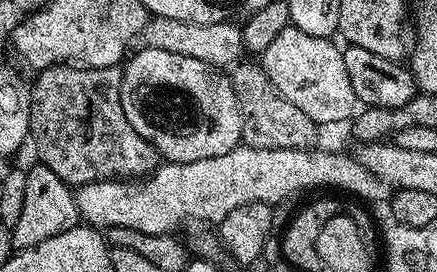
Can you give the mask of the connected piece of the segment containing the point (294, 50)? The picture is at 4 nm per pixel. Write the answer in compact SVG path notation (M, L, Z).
M290 26L282 30L282 34L278 34L262 53L262 67L270 82L274 82L278 94L282 94L286 102L294 102L294 106L298 106L298 110L317 126L351 121L358 108L350 77L346 75L344 53L332 43L327 36L306 34Z

